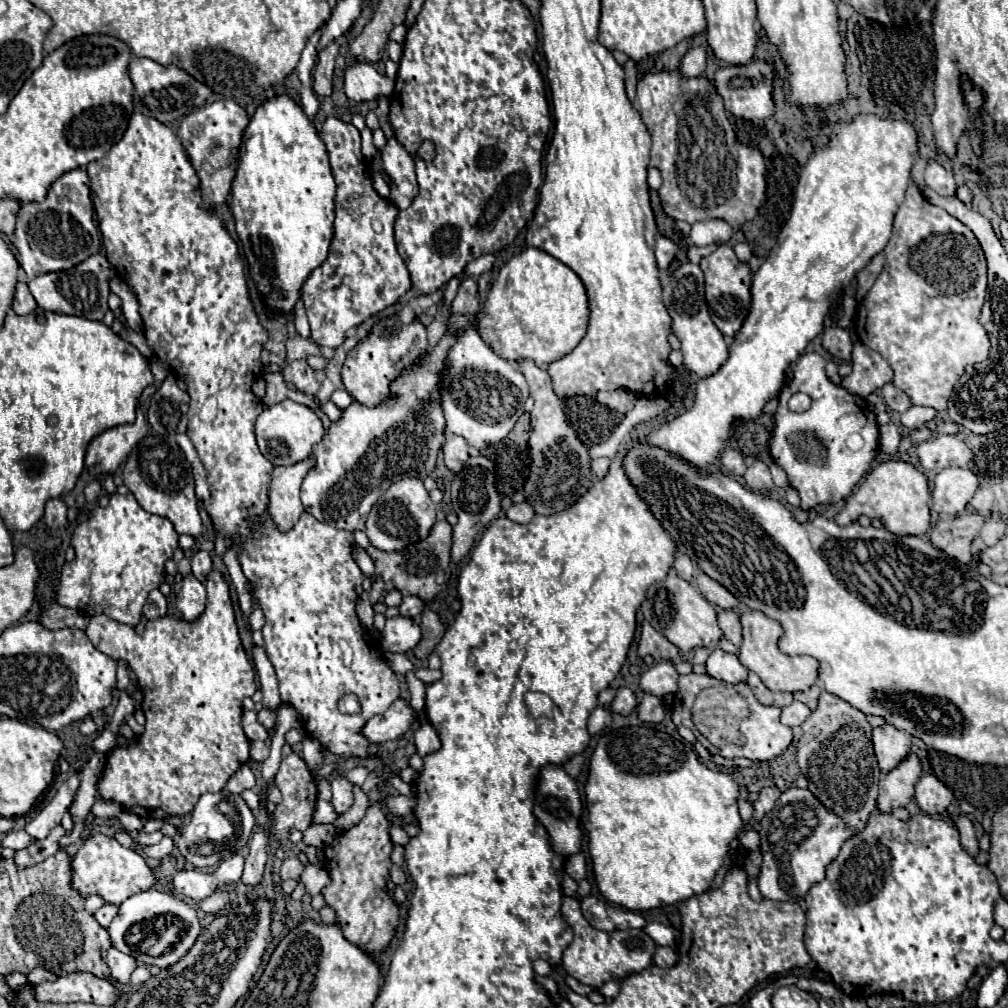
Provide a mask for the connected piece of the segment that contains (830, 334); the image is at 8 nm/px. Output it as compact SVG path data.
M826 328L822 332L822 346L826 352L830 352L834 358L840 360L850 360L850 352L852 352L852 340L848 330L842 328Z

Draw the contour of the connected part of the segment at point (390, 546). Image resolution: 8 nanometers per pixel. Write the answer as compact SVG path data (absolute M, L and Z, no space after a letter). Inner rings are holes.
M408 478L408 480L400 480L394 482L388 492L384 492L384 496L372 506L368 520L366 520L366 534L370 538L370 542L386 552L394 552L394 550L402 550L412 542L424 540L436 520L436 506L430 500L424 484L420 478Z

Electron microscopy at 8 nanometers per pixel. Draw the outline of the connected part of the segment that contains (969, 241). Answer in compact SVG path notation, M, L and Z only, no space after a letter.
M910 186L894 216L894 232L884 248L884 256L886 264L858 308L856 332L862 344L884 356L894 370L892 384L904 390L912 404L930 406L936 412L942 412L946 410L948 396L956 380L964 374L968 360L984 362L990 354L988 334L978 322L986 298L984 252L970 228L946 210L930 204L918 188Z

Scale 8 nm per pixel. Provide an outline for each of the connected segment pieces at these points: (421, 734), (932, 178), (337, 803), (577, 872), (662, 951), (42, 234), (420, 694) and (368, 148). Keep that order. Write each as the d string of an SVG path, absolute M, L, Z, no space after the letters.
M424 724L416 730L414 734L414 742L416 742L416 752L420 758L438 752L440 750L440 738L436 734L436 730L430 724Z
M934 160L928 162L926 172L924 172L924 180L926 180L926 186L932 188L934 192L938 192L940 196L954 196L956 194L954 174L948 172L944 166L940 166Z
M336 776L332 780L332 800L330 800L330 804L332 804L336 814L342 814L342 812L346 812L352 806L352 802L354 802L352 786L354 784L344 780L342 776Z
M579 852L568 858L566 861L566 872L576 880L580 882L584 876L586 876L586 859L584 855Z
M658 946L656 952L654 952L654 964L660 966L660 968L668 968L668 966L672 966L676 960L678 960L678 954L676 954L676 950L670 948L670 946L666 946L666 948L664 948L664 946Z
M76 168L62 174L50 186L42 202L22 204L12 244L18 252L18 262L28 278L58 270L70 270L96 254L100 250L100 232L94 222L94 206L86 170Z
M408 672L405 678L410 690L410 706L414 710L423 710L425 706L426 685L415 676L414 672Z
M364 128L362 130L362 154L366 156L366 158L370 158L372 154L376 154L378 150L376 150L376 146L372 144L372 130L370 128Z

